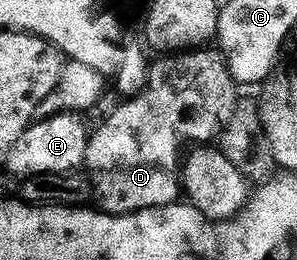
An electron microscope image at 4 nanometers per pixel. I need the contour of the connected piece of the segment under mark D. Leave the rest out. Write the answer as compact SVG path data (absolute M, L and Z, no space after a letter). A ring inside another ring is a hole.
M190 49L165 53L148 64L149 77L145 90L126 98L90 134L84 170L93 183L95 203L111 215L122 215L139 209L151 209L174 202L182 194L181 139L193 139L198 144L216 140L231 117L239 100L239 87L234 83L220 50Z

